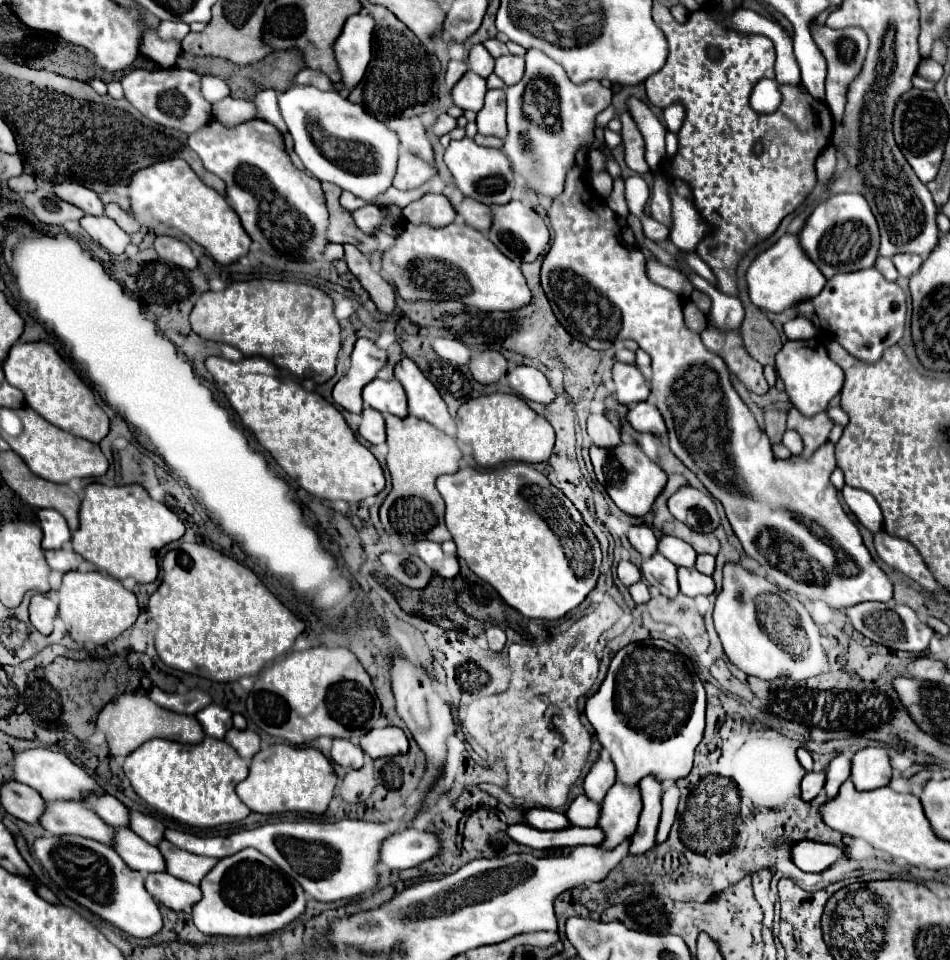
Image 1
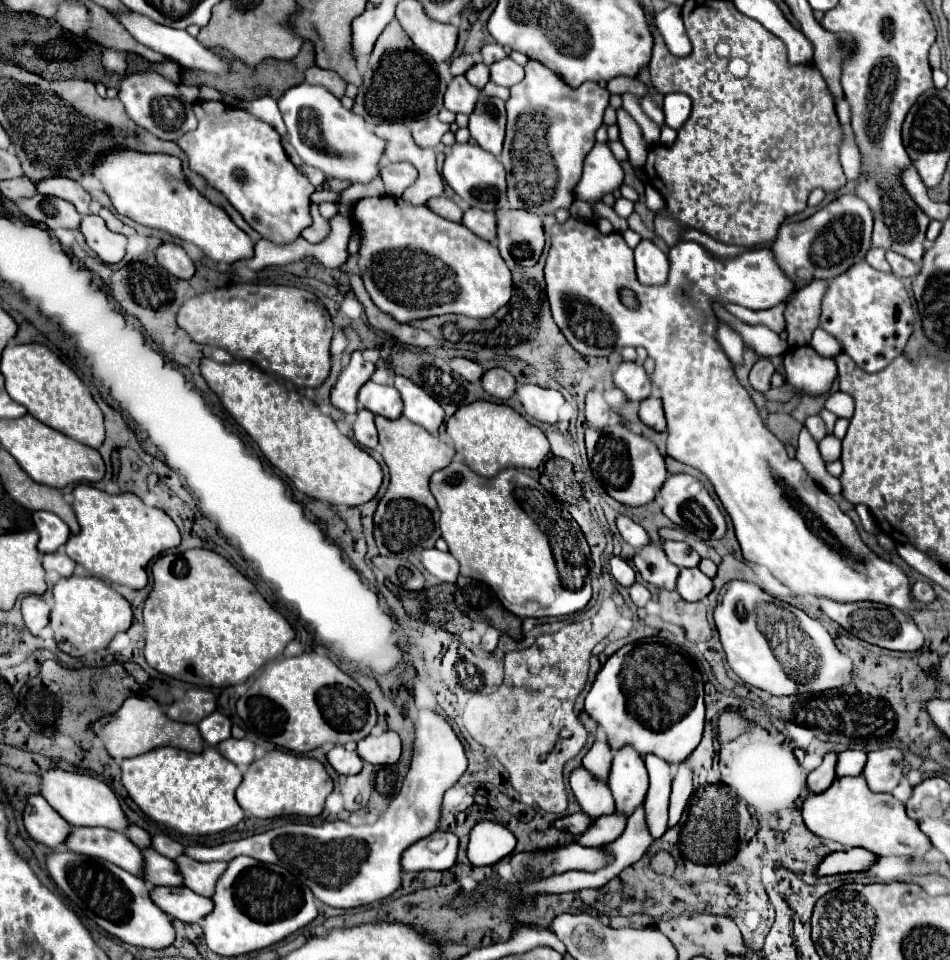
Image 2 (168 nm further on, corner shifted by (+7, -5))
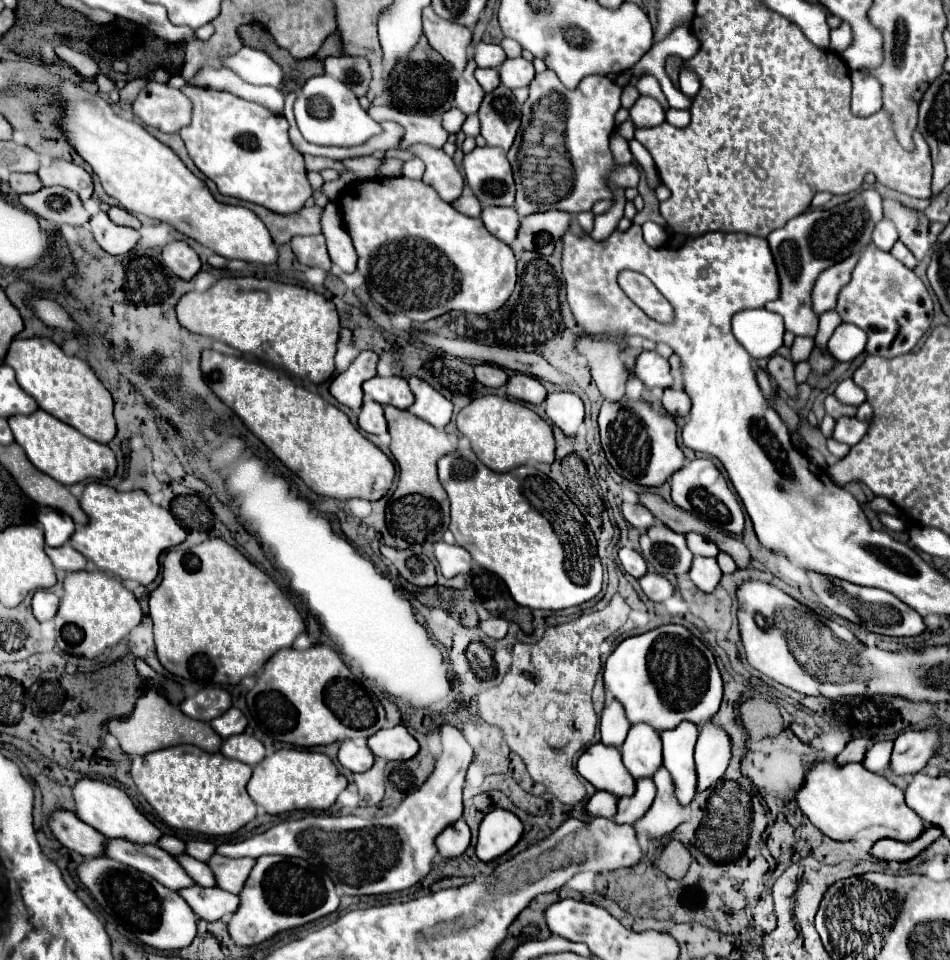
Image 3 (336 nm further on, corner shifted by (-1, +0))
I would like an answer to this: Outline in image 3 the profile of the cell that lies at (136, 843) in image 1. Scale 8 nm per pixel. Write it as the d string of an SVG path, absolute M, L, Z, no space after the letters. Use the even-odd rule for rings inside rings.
M180 856L178 862L196 880L196 884L200 884L200 886L216 886L216 878L212 878L212 870L208 868L206 862L200 862L200 860L192 858L192 856Z

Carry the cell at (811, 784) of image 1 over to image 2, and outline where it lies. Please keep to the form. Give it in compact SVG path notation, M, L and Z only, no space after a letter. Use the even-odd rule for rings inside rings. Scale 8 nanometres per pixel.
M828 753L822 765L808 775L808 781L806 781L808 791L814 791L814 793L826 791L834 781L834 767L836 767L836 753Z

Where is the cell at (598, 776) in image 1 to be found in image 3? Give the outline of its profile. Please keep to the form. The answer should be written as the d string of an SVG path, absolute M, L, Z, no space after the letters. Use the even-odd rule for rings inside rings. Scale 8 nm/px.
M608 698L602 716L600 716L600 732L602 732L602 744L608 746L620 746L626 740L626 734L630 730L630 722L626 718L624 706L616 698Z

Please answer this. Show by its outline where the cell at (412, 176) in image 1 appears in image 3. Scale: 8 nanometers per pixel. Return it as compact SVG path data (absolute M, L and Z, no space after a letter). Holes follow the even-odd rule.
M414 158L414 160L408 160L402 168L402 176L408 176L408 178L422 178L424 174L424 162L420 158Z

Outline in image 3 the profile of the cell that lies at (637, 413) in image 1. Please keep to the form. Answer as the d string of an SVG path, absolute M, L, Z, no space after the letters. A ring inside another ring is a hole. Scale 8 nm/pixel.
M668 388L668 390L664 390L662 406L664 406L672 416L686 416L686 414L690 412L692 402L688 400L688 394L686 394L684 390Z

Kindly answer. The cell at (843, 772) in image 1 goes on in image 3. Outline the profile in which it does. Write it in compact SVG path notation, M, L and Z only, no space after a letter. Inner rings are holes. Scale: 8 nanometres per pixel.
M886 740L886 742L876 742L868 752L866 752L866 758L864 758L864 766L870 770L870 772L882 772L884 768L888 768L890 764L890 754L892 754L892 740Z

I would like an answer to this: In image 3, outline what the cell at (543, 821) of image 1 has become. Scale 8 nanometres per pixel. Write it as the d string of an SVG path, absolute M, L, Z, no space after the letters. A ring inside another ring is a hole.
M596 792L586 810L588 814L594 814L594 816L604 816L604 818L612 818L616 814L616 804L618 804L618 798L608 794L608 792Z

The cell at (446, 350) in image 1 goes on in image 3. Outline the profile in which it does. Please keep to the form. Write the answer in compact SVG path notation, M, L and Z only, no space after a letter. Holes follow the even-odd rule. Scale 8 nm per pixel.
M480 364L476 366L476 380L480 380L484 386L490 386L490 388L500 388L508 382L508 374L498 368L498 366L492 366L492 364Z

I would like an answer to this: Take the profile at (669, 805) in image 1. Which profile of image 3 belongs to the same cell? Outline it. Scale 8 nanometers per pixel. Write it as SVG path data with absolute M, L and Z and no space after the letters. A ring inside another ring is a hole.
M704 722L696 742L698 790L706 790L714 782L718 782L724 776L730 758L732 758L732 742L728 732L714 722Z

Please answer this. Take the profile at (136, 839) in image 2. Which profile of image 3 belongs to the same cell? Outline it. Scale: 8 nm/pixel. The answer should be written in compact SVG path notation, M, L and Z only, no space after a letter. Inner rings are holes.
M162 836L158 842L160 848L164 848L166 852L170 852L172 856L182 856L186 854L186 842L176 838L176 836Z

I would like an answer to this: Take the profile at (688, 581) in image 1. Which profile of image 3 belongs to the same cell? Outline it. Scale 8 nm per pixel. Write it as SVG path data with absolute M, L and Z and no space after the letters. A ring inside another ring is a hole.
M702 556L694 558L688 574L690 574L690 580L704 592L712 592L722 578L722 570L718 568L716 558L702 558Z

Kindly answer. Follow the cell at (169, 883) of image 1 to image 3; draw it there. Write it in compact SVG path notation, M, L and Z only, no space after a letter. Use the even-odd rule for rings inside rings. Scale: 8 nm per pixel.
M194 886L194 888L184 888L180 890L180 896L184 896L184 900L190 904L190 908L208 922L216 922L222 918L228 918L236 912L240 900L236 894L224 892L222 888L202 888L202 886Z

